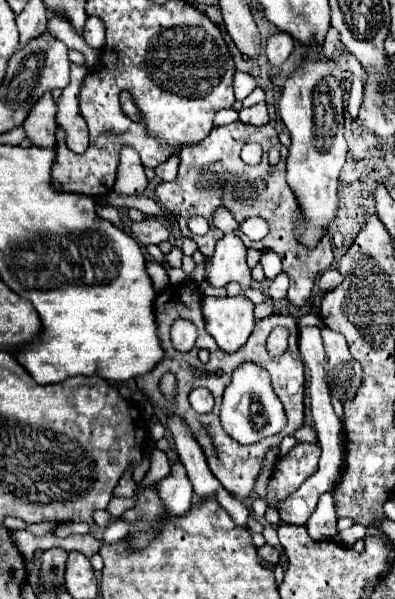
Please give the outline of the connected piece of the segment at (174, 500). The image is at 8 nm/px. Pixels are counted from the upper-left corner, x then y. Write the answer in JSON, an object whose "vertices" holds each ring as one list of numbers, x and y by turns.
{"vertices":[[178,461,172,463,170,475,158,483,158,493,168,507,168,513,172,515,184,515,190,505,192,505,192,495,190,495,190,479,186,477,184,465]]}

